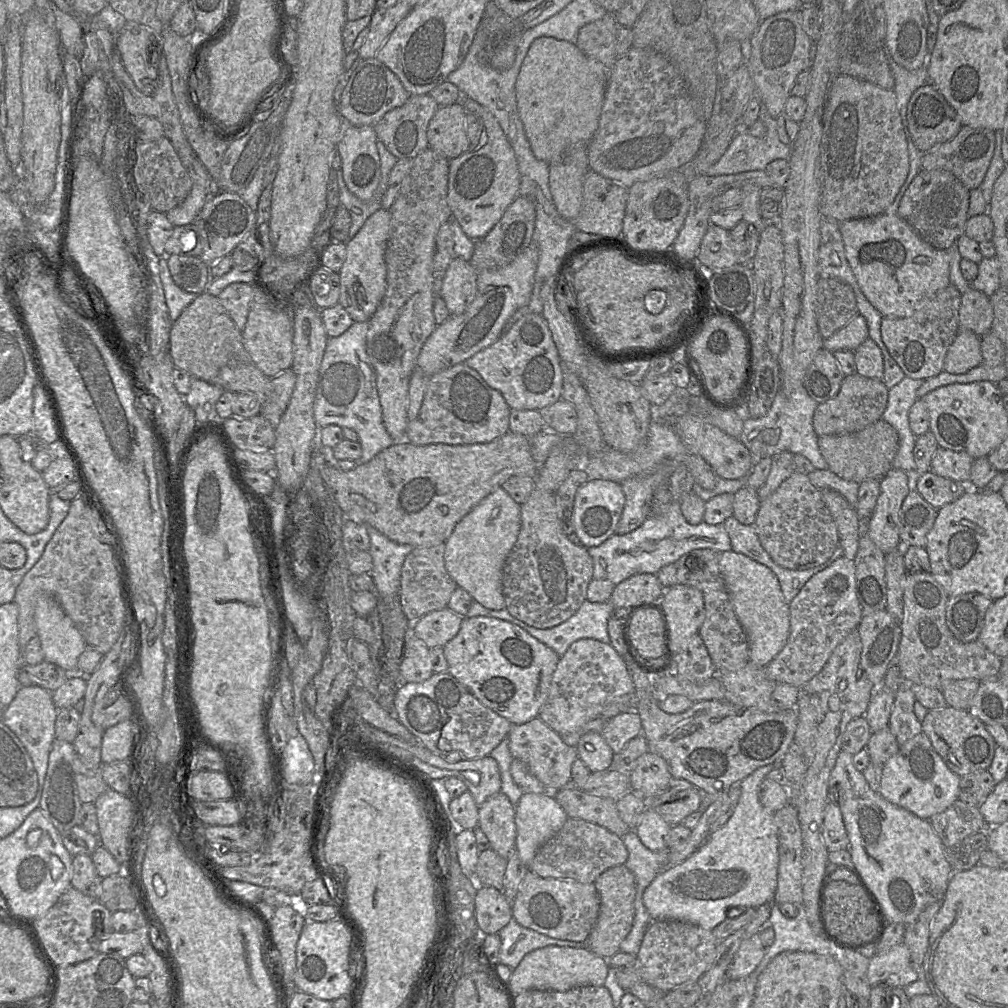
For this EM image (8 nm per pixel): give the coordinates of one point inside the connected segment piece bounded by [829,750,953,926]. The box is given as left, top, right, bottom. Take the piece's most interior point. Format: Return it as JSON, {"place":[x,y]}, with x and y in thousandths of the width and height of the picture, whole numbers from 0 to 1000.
{"place":[894,851]}

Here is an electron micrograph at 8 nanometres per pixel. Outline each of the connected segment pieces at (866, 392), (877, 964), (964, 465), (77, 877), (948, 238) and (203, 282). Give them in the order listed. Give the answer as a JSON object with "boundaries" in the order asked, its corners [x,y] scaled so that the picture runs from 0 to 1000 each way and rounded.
{"boundaries":[[[[851,370],[837,373],[832,389],[811,402],[807,413],[809,430],[811,433],[843,431],[875,416],[880,403],[881,388],[876,377],[864,376]]],[[[896,936],[864,949],[859,968],[864,978],[899,979],[912,971],[904,955],[903,943]]],[[[934,444],[927,449],[924,465],[927,469],[961,481],[966,454],[955,447]]],[[[76,847],[71,850],[70,879],[74,882],[98,892],[101,872],[95,865],[90,848]]],[[[914,168],[898,189],[890,213],[925,245],[939,248],[956,232],[961,194],[962,188],[944,172],[938,169]]],[[[170,253],[166,257],[173,281],[182,289],[199,292],[208,278],[207,264],[198,255]]]]}

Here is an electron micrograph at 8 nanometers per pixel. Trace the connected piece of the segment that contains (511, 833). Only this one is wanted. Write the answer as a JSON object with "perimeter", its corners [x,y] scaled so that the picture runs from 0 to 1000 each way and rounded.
{"perimeter":[[[496,785],[474,801],[474,820],[483,829],[486,840],[501,852],[511,845],[511,803],[512,800]]]}

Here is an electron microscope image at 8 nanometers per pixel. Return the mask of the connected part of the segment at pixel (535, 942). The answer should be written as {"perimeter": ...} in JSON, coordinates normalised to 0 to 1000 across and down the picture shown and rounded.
{"perimeter":[[[509,911],[494,925],[494,928],[497,933],[495,955],[507,961],[511,961],[522,946],[542,938],[581,939],[580,935],[552,932],[521,921]]]}

